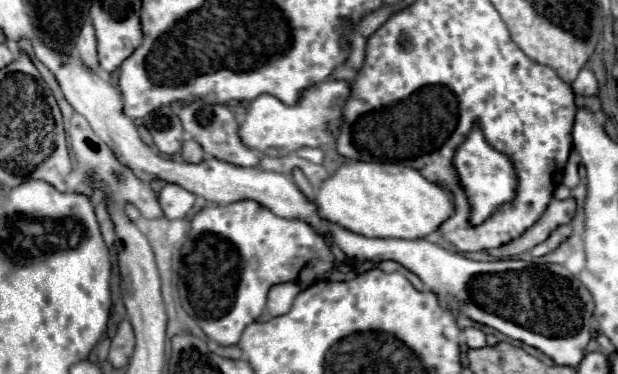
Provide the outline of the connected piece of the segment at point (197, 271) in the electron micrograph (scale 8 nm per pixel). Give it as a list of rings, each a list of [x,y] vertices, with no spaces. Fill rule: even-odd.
[[[254,200],[208,206],[198,212],[182,258],[178,282],[182,308],[220,346],[238,344],[244,328],[264,312],[272,286],[298,282],[304,290],[316,280],[344,278],[330,246],[316,228],[298,218],[280,218]]]

